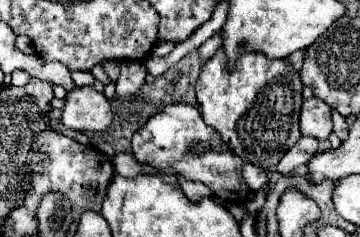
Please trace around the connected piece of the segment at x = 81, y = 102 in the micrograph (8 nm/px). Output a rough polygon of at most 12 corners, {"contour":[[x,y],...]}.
{"contour":[[92,86],[68,92],[66,130],[104,132],[110,102]]}

